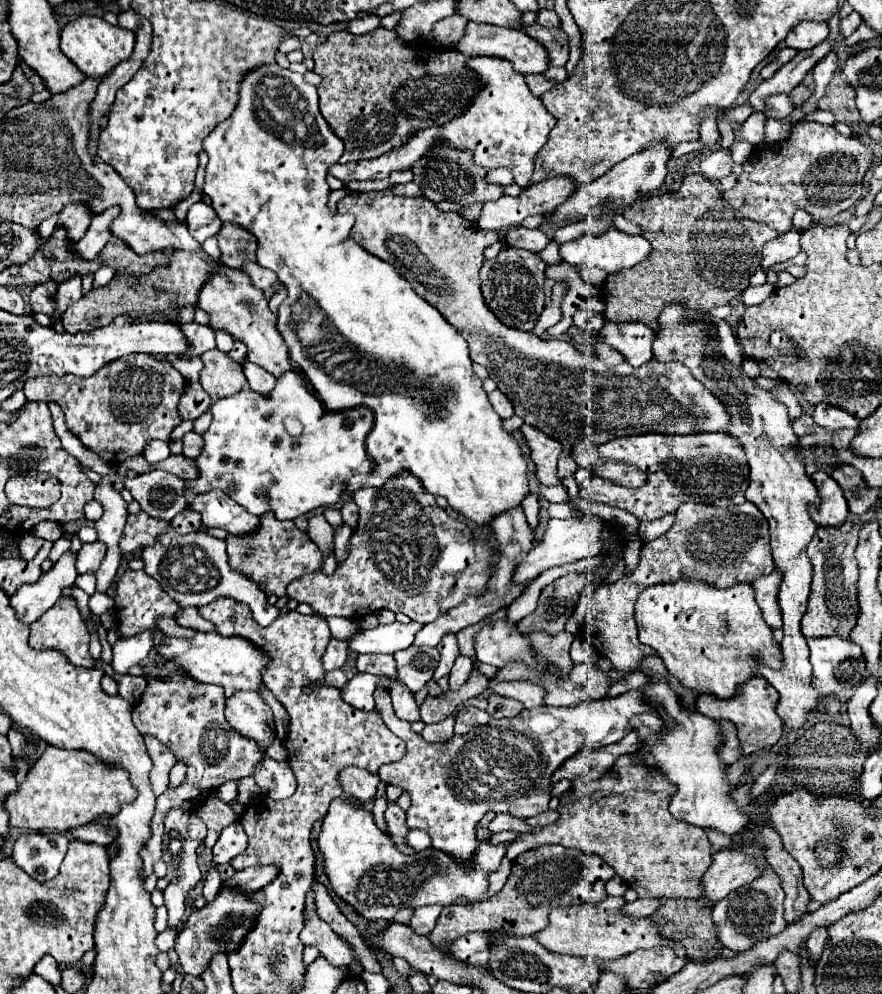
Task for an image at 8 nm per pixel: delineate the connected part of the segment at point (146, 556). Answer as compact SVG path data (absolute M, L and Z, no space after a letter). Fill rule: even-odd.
M169 527L157 537L157 543L143 549L141 559L145 561L145 573L151 575L159 585L167 591L171 599L175 599L181 607L203 607L219 597L229 597L239 603L245 603L251 607L253 619L259 625L269 625L279 617L279 609L275 605L269 605L265 599L265 593L245 575L235 573L227 561L225 541L211 537L209 533L193 531L187 535L181 535Z

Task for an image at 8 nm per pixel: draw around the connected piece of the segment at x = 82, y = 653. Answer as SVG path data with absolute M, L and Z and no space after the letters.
M63 595L45 615L41 615L41 619L37 619L37 623L31 625L31 635L29 635L29 645L33 649L57 649L69 659L69 663L85 669L95 667L89 652L89 641L90 635L77 608L76 600Z

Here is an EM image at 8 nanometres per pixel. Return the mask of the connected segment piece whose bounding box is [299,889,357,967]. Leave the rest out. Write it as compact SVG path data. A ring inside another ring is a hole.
M309 889L305 895L305 927L299 937L301 937L303 945L315 945L319 949L319 953L325 955L325 959L329 959L329 963L347 967L351 961L357 959L355 951L347 943L343 943L333 933L333 929L325 921L321 921L319 915L315 913L313 889Z

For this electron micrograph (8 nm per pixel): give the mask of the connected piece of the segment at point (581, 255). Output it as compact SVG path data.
M609 227L605 233L601 235L595 235L595 233L587 233L579 239L573 239L569 243L563 243L559 247L559 253L561 257L567 261L567 263L573 263L573 265L587 265L587 267L599 267L603 269L605 273L617 273L617 271L623 271L623 269L629 269L633 265L637 265L641 259L645 259L649 253L651 253L651 245L649 241L645 241L643 237L631 237L631 235L625 235L621 231L617 231L615 227Z

